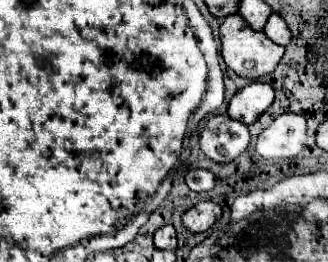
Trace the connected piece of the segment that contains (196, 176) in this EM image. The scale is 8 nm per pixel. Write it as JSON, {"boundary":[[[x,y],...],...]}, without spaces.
{"boundary":[[[192,169],[186,173],[186,185],[196,193],[210,191],[216,185],[216,177],[208,169]]]}

